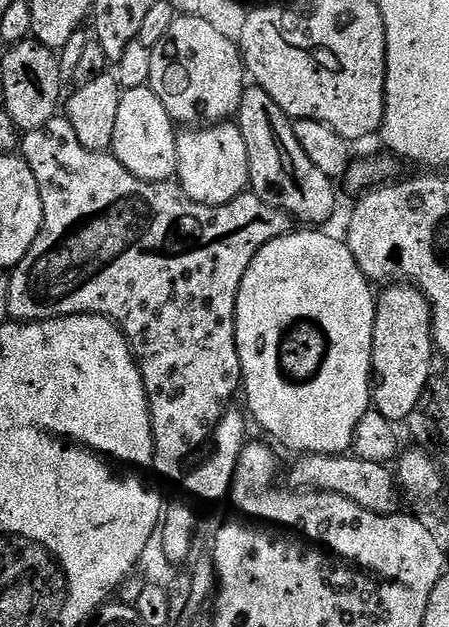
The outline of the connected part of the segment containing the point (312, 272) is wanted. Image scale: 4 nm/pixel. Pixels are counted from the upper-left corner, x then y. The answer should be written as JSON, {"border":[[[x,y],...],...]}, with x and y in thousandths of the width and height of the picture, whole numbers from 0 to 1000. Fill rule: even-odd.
{"border":[[[653,367],[639,376],[621,376],[592,386],[592,392],[575,399],[575,405],[557,418],[557,431],[548,431],[539,443],[539,456],[530,463],[526,483],[526,557],[535,573],[539,628],[552,635],[555,652],[550,651],[550,656],[559,668],[568,675],[572,670],[619,707],[653,715],[653,722],[762,727],[782,716],[788,686],[797,673],[806,673],[806,660],[824,656],[829,643],[829,541],[833,539],[840,467],[829,466],[831,455],[820,442],[806,437],[797,418],[788,418],[788,405],[780,405],[773,388],[764,381],[746,383],[744,378],[728,376],[722,367],[677,368],[686,370]]]}

